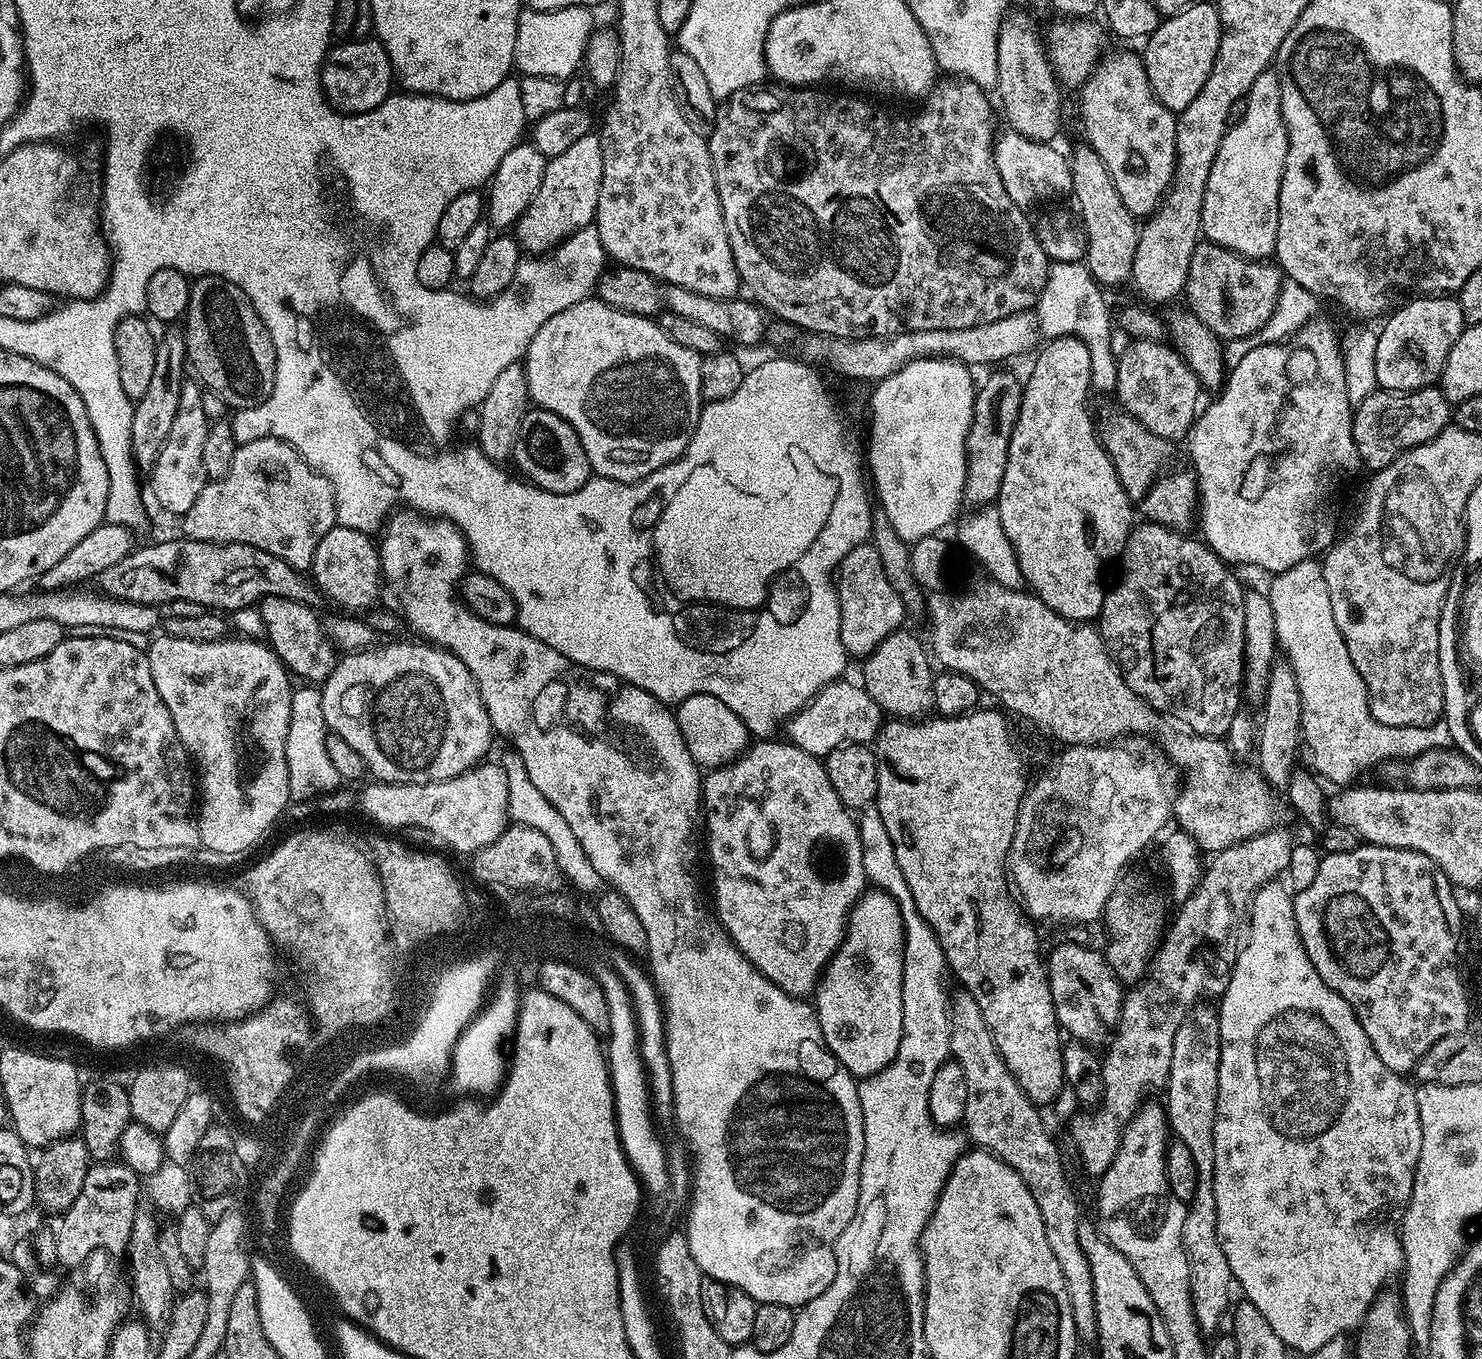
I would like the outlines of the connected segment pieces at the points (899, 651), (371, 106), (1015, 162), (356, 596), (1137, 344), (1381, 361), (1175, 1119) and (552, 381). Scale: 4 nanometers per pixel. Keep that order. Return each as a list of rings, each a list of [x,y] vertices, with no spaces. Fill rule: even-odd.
[[[904,631],[891,632],[870,655],[863,657],[862,687],[870,694],[870,698],[874,698],[881,713],[892,718],[924,718],[933,711],[934,668],[930,663],[929,649],[925,647],[922,640],[920,645],[920,640],[914,633]]]
[[[365,38],[362,40],[349,40],[337,43],[328,49],[328,55],[324,57],[324,67],[320,69],[320,85],[324,88],[324,97],[333,108],[339,112],[351,114],[353,112],[369,112],[374,110],[384,100],[389,99],[393,84],[394,73],[392,63],[386,54],[386,50],[375,38]]]
[[[1011,130],[999,133],[994,144],[998,174],[1002,178],[1002,186],[1006,186],[1006,194],[1019,208],[1031,209],[1031,204],[1040,204],[1051,196],[1060,196],[1072,186],[1072,170],[1067,155],[1063,156],[1051,143],[1043,140],[1031,140]]]
[[[334,527],[322,534],[318,550],[314,550],[311,579],[321,588],[325,597],[337,604],[337,609],[348,614],[364,614],[373,607],[372,603],[380,596],[382,573],[380,570],[380,553],[373,537],[366,532]]]
[[[1133,339],[1124,353],[1119,353],[1117,364],[1117,386],[1114,391],[1119,407],[1123,408],[1146,430],[1162,438],[1176,442],[1187,437],[1188,429],[1198,415],[1196,403],[1200,400],[1200,379],[1190,370],[1171,343],[1158,340]]]
[[[1424,294],[1419,298],[1409,300],[1412,301],[1409,304],[1402,305],[1400,309],[1397,307],[1383,321],[1383,323],[1385,322],[1384,329],[1379,329],[1378,332],[1377,353],[1374,356],[1375,369],[1377,371],[1378,385],[1386,392],[1410,393],[1419,388],[1433,387],[1439,381],[1442,370],[1446,366],[1446,358],[1450,354],[1454,342],[1458,342],[1458,338],[1464,333],[1466,327],[1462,306],[1455,295]]]
[[[1197,1002],[1188,1011],[1188,1017],[1178,1026],[1178,1034],[1174,1036],[1174,1054],[1170,1058],[1168,1071],[1168,1127],[1175,1139],[1185,1144],[1190,1150],[1190,1158],[1196,1167],[1196,1187],[1192,1189],[1192,1199],[1187,1201],[1184,1221],[1182,1222],[1182,1240],[1186,1256],[1190,1262],[1190,1290],[1192,1291],[1192,1305],[1196,1321],[1201,1333],[1215,1333],[1220,1319],[1229,1311],[1228,1295],[1234,1292],[1234,1281],[1230,1262],[1226,1262],[1226,1254],[1222,1254],[1222,1242],[1218,1238],[1216,1229],[1216,1207],[1212,1193],[1212,1175],[1214,1174],[1214,1118],[1216,1117],[1216,1099],[1218,1098],[1218,1066],[1220,1065],[1220,1014],[1215,1003],[1204,1004]]]
[[[589,298],[554,314],[554,318],[550,318],[550,322],[546,322],[542,326],[542,330],[538,330],[538,334],[534,334],[528,351],[524,354],[522,367],[525,380],[528,383],[531,403],[537,408],[545,408],[558,414],[558,418],[562,418],[566,422],[570,422],[570,426],[574,426],[574,430],[582,442],[582,450],[586,450],[588,465],[591,466],[593,473],[605,480],[635,484],[649,476],[651,472],[656,472],[662,466],[666,466],[670,461],[677,460],[688,449],[690,438],[700,421],[702,407],[701,359],[694,350],[686,350],[686,346],[678,346],[678,342],[674,342],[674,338],[666,338],[666,334],[660,329],[659,323],[655,319],[626,314],[622,310],[614,310],[610,306],[606,306],[598,298]]]

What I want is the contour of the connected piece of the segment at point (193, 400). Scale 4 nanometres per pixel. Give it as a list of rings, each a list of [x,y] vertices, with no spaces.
[[[185,379],[180,388],[178,414],[174,414],[174,423],[170,426],[170,438],[166,438],[166,446],[162,446],[162,454],[158,454],[158,462],[150,470],[153,498],[166,511],[173,512],[176,518],[183,517],[190,506],[194,506],[198,494],[202,494],[204,485],[209,481],[206,466],[202,466],[202,450],[206,446],[206,434],[210,427],[202,410],[203,397],[201,385],[195,379]]]

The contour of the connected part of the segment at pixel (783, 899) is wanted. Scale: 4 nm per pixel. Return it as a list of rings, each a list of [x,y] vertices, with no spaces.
[[[760,738],[755,741],[748,749],[743,752],[740,757],[733,760],[731,764],[724,764],[721,768],[711,769],[703,777],[702,780],[702,828],[708,831],[708,864],[712,867],[712,900],[716,903],[714,907],[714,915],[719,920],[720,925],[728,931],[728,937],[736,943],[739,952],[752,952],[752,940],[756,940],[756,936],[760,936],[760,940],[768,940],[768,944],[776,944],[776,948],[788,948],[788,944],[835,944],[839,947],[841,940],[844,938],[844,929],[848,927],[848,916],[852,913],[852,908],[860,901],[860,897],[866,891],[866,885],[869,883],[868,875],[864,869],[862,862],[862,838],[860,837],[860,826],[857,817],[853,815],[849,809],[845,808],[843,802],[838,798],[838,794],[834,790],[834,786],[830,786],[830,778],[824,769],[823,759],[819,756],[811,756],[806,754],[806,750],[802,750],[798,745],[785,742],[780,738]]]

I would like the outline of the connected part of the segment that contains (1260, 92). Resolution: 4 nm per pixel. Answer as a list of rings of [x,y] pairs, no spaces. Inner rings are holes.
[[[1265,70],[1254,78],[1246,97],[1246,114],[1237,124],[1231,125],[1218,146],[1218,154],[1210,166],[1206,194],[1202,202],[1200,226],[1211,243],[1229,248],[1250,260],[1264,260],[1276,251],[1278,238],[1278,194],[1284,177],[1284,163],[1288,153],[1288,127],[1282,118],[1282,90],[1275,71]]]

